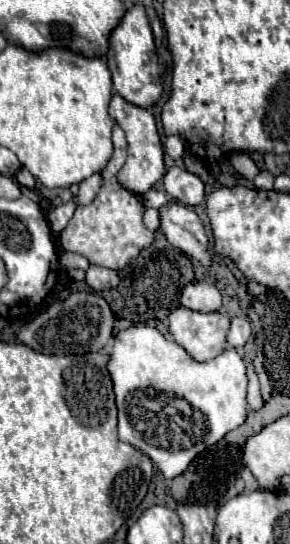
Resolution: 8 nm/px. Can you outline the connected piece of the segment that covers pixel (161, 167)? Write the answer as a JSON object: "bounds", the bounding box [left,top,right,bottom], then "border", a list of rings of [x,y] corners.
{"bounds":[109,94,165,194],"border":[[[113,94],[111,104],[109,104],[109,116],[115,120],[117,126],[121,126],[121,130],[125,130],[127,136],[127,144],[129,144],[129,152],[127,152],[127,162],[119,172],[119,182],[127,188],[133,190],[135,194],[145,194],[149,192],[155,182],[159,182],[165,176],[165,164],[163,164],[163,148],[161,148],[161,140],[159,140],[159,132],[155,126],[155,118],[151,116],[149,110],[139,108],[129,104],[127,100],[123,100],[119,94]]]}

